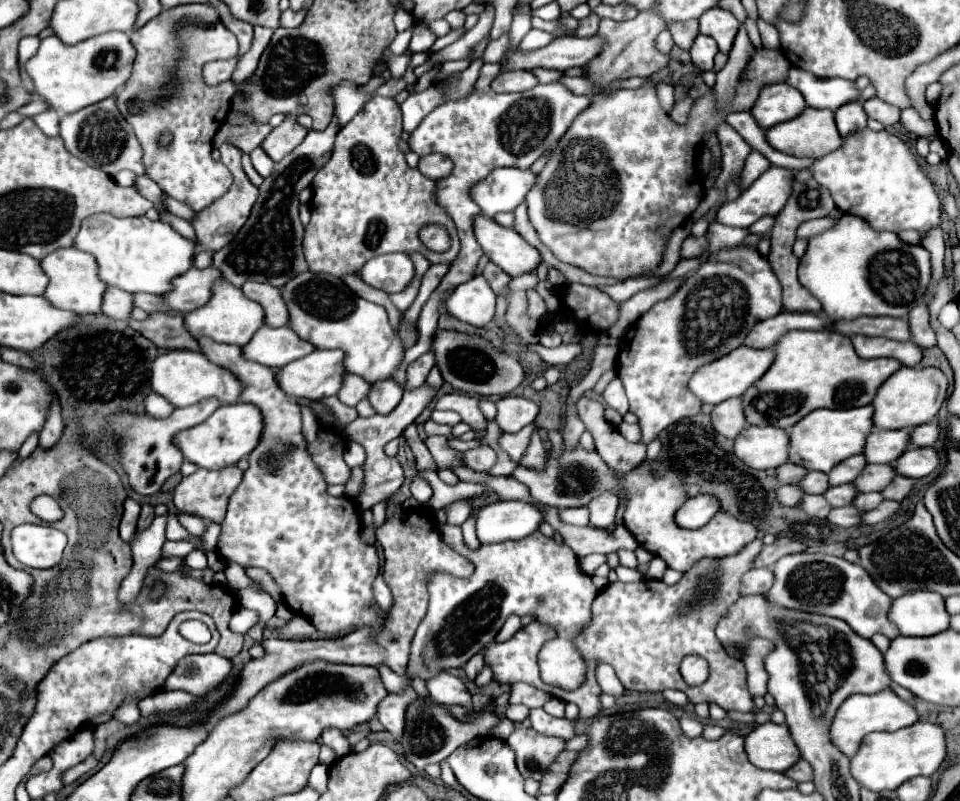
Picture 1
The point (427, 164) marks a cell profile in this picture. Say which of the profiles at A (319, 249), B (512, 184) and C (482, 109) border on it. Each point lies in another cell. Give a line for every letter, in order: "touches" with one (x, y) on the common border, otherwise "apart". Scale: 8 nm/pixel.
A: touches (426, 175)
B: apart
C: touches (443, 155)

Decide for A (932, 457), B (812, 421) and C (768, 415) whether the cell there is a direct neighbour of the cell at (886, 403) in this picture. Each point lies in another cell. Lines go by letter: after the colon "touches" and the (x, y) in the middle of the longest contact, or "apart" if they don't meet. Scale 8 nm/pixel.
A: apart
B: touches (872, 416)
C: touches (883, 383)

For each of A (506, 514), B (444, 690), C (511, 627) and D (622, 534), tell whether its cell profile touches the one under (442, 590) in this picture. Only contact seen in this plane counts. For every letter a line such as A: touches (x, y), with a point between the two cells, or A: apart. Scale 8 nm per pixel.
A: touches (509, 539)
B: touches (436, 675)
C: touches (504, 623)
D: touches (570, 548)

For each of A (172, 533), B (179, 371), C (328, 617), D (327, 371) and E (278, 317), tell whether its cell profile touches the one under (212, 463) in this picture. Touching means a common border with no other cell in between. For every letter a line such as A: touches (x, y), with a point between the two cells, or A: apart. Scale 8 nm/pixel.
A: apart
B: touches (230, 403)
C: touches (262, 422)
D: apart
E: apart

